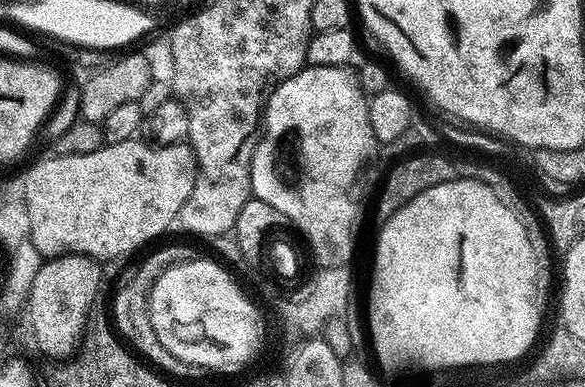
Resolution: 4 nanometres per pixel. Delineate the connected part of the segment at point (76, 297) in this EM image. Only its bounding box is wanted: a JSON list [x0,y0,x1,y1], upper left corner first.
[32,254,100,354]

